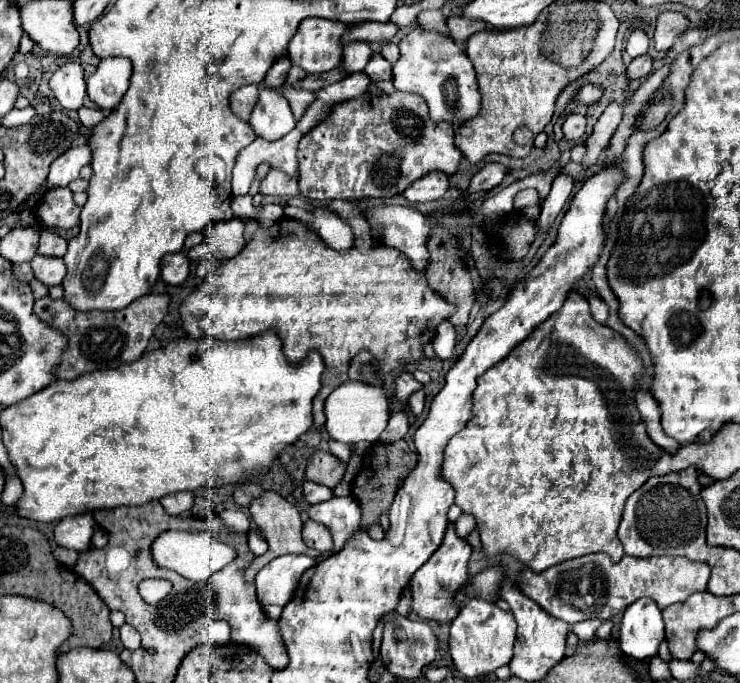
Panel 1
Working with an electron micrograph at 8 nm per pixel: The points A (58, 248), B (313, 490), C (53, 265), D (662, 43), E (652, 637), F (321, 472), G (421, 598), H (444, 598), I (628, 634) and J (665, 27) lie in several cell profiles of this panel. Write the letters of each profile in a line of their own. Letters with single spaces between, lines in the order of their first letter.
A
B
C
D J
E I
F
G H

